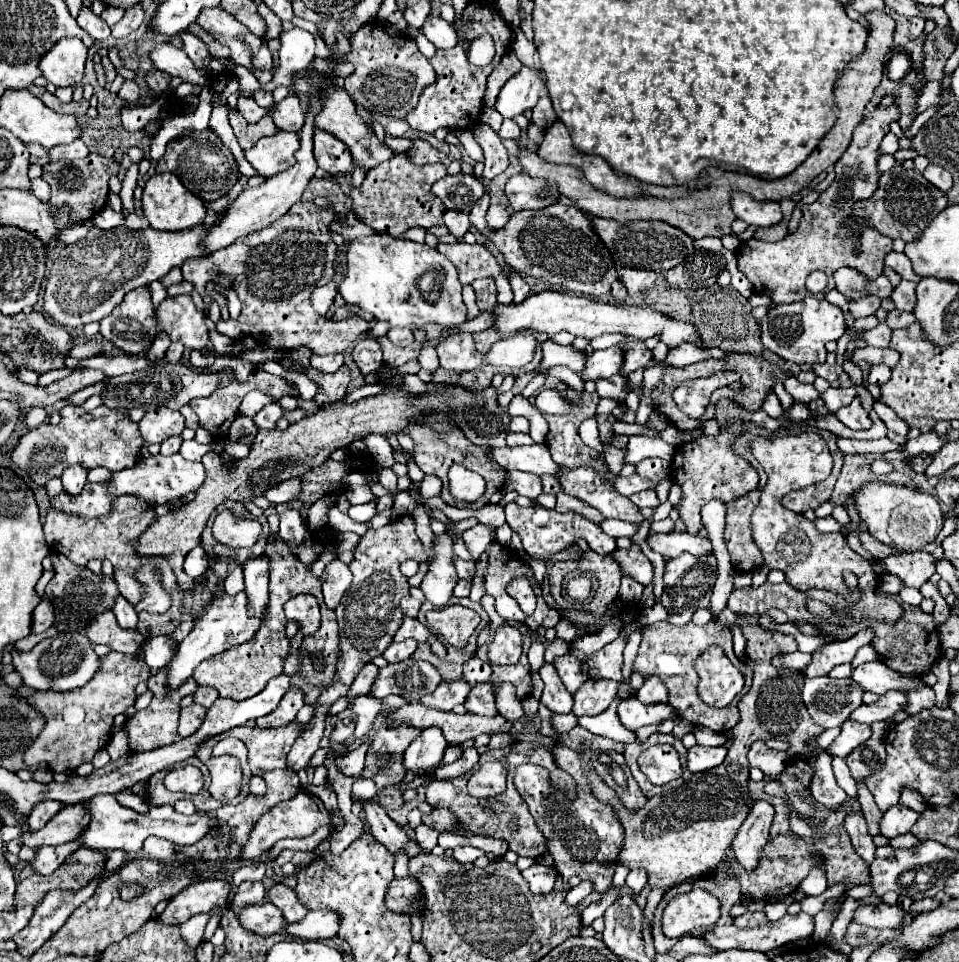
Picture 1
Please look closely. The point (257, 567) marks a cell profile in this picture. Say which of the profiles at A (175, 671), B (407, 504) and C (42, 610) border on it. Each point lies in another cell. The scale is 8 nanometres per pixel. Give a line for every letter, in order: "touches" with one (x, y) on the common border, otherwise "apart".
A: touches (247, 607)
B: apart
C: apart

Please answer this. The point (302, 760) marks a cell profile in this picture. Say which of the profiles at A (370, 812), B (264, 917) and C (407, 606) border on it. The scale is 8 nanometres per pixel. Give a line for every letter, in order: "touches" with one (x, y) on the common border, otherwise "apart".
A: apart
B: apart
C: touches (399, 605)

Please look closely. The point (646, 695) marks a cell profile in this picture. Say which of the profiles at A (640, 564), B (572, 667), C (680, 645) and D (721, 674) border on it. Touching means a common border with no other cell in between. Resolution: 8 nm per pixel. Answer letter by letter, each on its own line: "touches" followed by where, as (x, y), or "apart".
A: apart
B: apart
C: touches (662, 683)
D: apart

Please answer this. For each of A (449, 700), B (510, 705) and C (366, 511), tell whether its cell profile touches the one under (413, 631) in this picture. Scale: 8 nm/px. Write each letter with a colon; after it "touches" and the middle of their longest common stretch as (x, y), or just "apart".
A: apart
B: apart
C: apart

